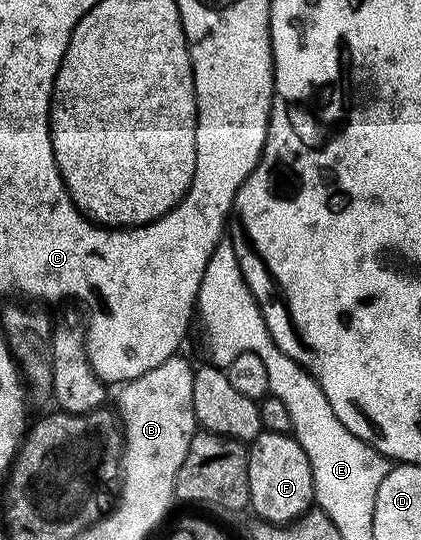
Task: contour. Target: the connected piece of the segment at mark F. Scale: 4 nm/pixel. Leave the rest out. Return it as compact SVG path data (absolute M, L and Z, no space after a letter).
M268 432L261 434L249 445L246 457L246 483L248 504L258 515L259 521L268 524L292 524L305 512L311 511L315 503L314 479L308 454L293 435L285 432Z

